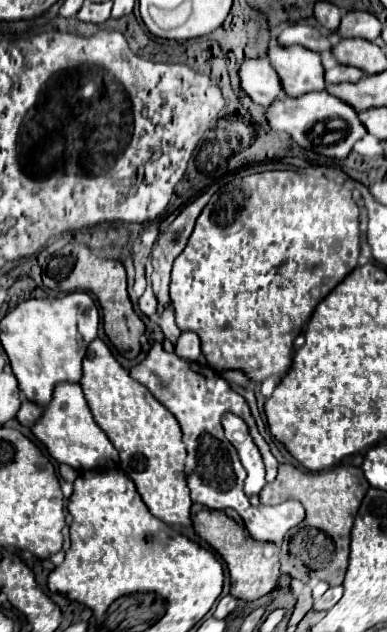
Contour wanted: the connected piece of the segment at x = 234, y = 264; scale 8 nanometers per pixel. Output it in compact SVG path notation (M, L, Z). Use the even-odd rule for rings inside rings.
M264 171L264 173L254 173L242 179L234 179L226 187L222 187L222 191L212 195L210 203L202 209L184 251L174 261L172 281L170 281L170 299L176 313L176 323L180 329L190 329L198 333L202 341L202 353L214 369L220 369L220 371L242 369L250 377L250 381L282 377L292 363L294 339L302 331L302 325L310 319L316 305L358 265L358 255L360 255L358 203L352 199L352 193L344 189L342 185L326 177L312 177L302 171Z

